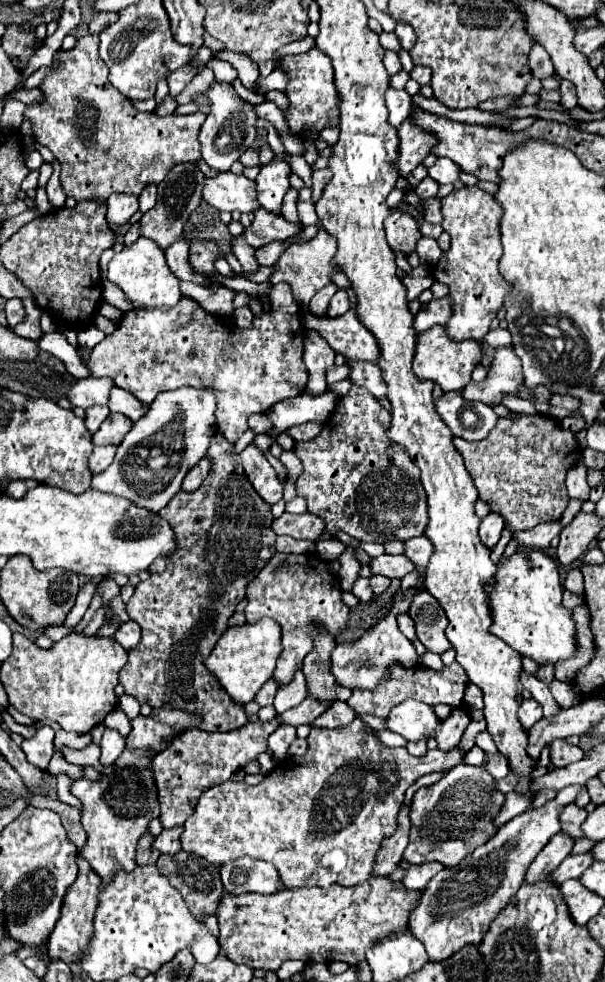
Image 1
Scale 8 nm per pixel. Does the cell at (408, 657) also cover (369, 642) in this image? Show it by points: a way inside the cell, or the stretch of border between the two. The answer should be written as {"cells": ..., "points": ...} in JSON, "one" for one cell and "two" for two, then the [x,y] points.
{"cells":"one","points":[[406,655],[379,660]]}

